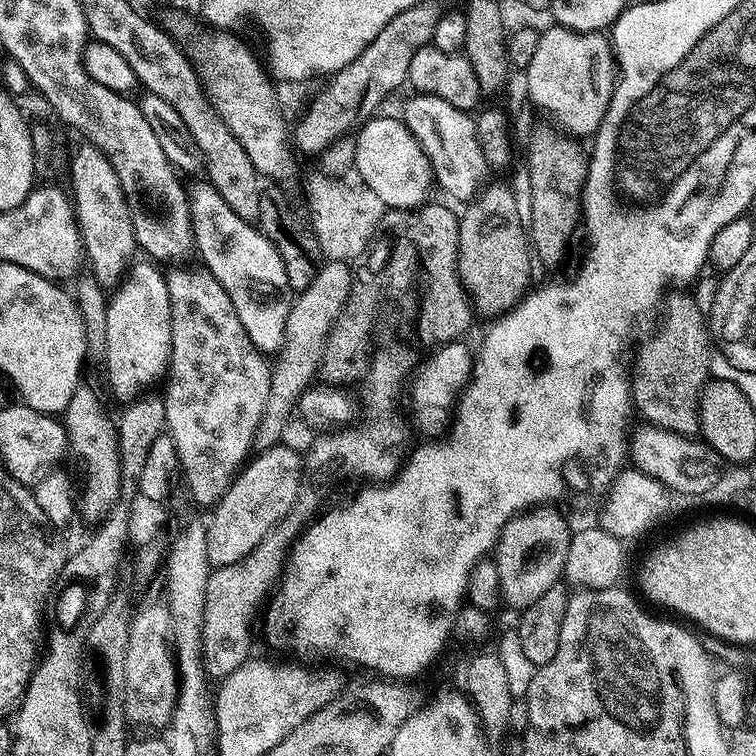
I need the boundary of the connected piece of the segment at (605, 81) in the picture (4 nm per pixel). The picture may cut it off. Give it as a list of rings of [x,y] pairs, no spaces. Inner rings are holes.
[[[551,26],[538,38],[538,51],[526,69],[529,98],[537,109],[545,108],[566,132],[591,137],[600,128],[616,89],[618,65],[611,39],[604,32],[575,32]]]

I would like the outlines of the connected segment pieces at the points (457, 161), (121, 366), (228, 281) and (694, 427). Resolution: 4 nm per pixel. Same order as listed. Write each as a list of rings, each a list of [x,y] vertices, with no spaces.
[[[423,94],[413,97],[405,106],[402,119],[429,159],[435,183],[439,186],[441,184],[456,200],[475,200],[481,189],[489,183],[490,175],[482,146],[478,146],[475,119],[469,113],[458,110],[458,106],[446,102],[446,98]]]
[[[133,263],[128,275],[115,291],[116,296],[111,297],[106,314],[106,346],[102,360],[108,363],[108,384],[116,392],[147,393],[144,392],[147,388],[165,379],[172,357],[172,303],[165,273],[160,273],[155,263],[140,263]]]
[[[199,179],[186,188],[195,255],[200,255],[199,263],[214,274],[214,278],[222,282],[222,290],[230,294],[230,302],[234,302],[234,310],[238,310],[246,334],[250,334],[250,342],[262,353],[275,354],[284,341],[286,318],[290,318],[294,299],[286,278],[286,266],[282,266],[278,250],[259,227],[234,214],[222,194],[218,194],[207,179]]]
[[[676,292],[668,304],[668,333],[648,344],[636,356],[636,373],[630,376],[632,402],[647,423],[683,436],[695,437],[700,430],[700,391],[710,379],[714,341],[706,312],[692,296]]]

